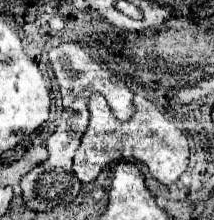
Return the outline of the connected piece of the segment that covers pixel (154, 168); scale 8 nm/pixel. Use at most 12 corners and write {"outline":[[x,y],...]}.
{"outline":[[99,92],[73,158],[83,184],[121,158],[161,184],[189,162],[187,136],[135,96],[119,122]]}

